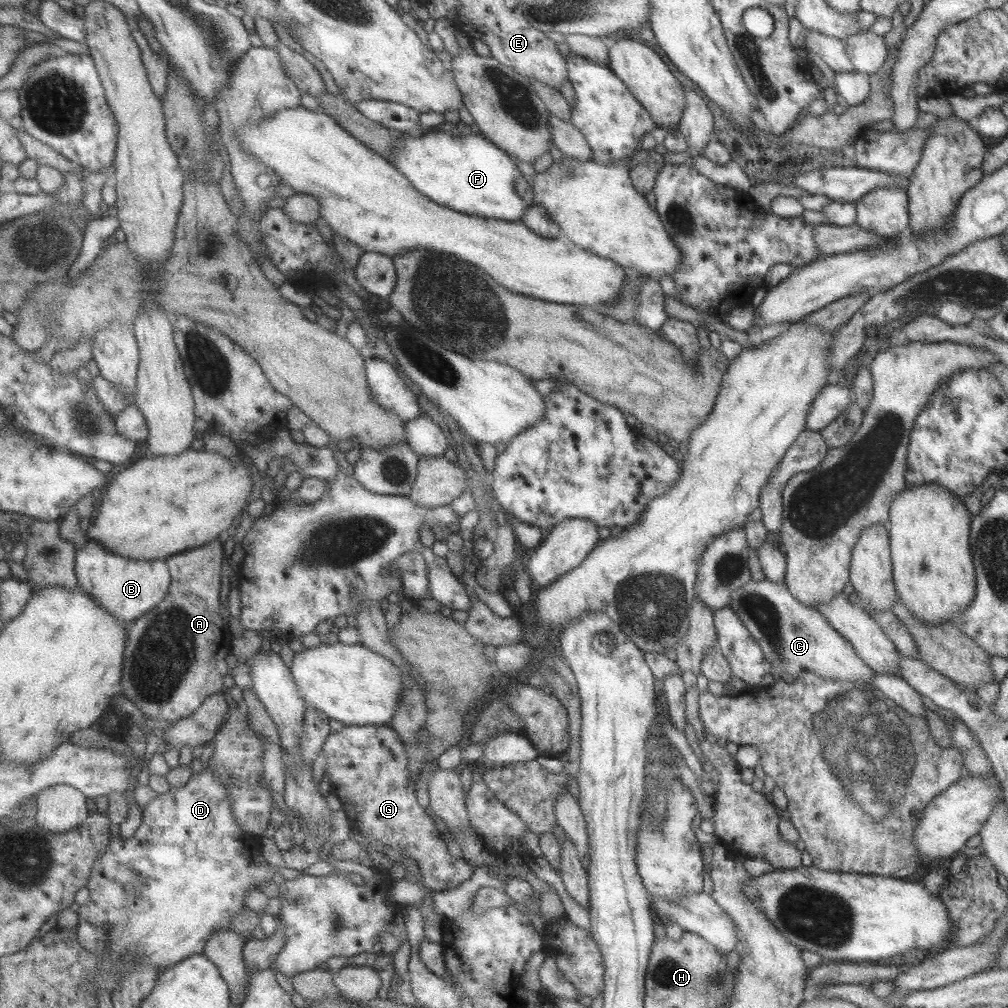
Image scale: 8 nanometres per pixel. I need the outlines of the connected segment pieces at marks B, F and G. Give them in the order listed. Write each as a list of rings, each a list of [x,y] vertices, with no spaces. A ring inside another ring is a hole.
[[[91,538],[78,549],[76,571],[80,586],[89,596],[122,621],[133,622],[157,608],[167,598],[172,585],[172,572],[166,559],[129,558],[111,552],[97,539]]]
[[[476,129],[459,130],[455,136],[449,131],[404,135],[391,162],[431,200],[462,213],[515,222],[536,203],[531,180],[521,175],[515,160]]]
[[[355,724],[343,725],[340,731],[329,734],[327,742],[321,748],[327,761],[327,773],[331,778],[332,791],[341,799],[345,811],[359,837],[374,839],[393,849],[407,850],[413,854],[415,863],[421,867],[424,886],[427,890],[447,891],[457,888],[475,875],[476,868],[464,857],[451,858],[448,840],[442,840],[433,820],[430,810],[426,810],[419,803],[416,792],[416,780],[410,769],[411,750],[401,740],[399,733],[385,724],[359,726]]]

